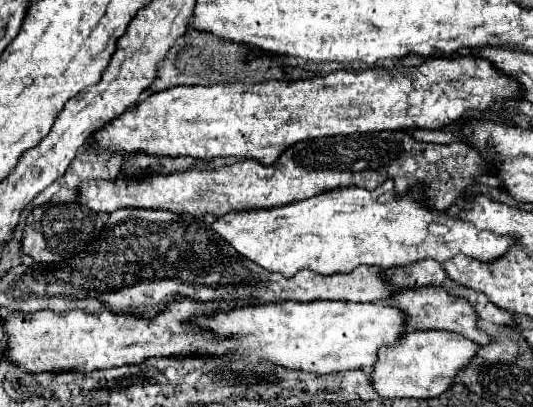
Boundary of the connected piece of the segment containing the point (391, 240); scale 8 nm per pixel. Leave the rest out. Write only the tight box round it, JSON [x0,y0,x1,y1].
[211,181,515,279]

